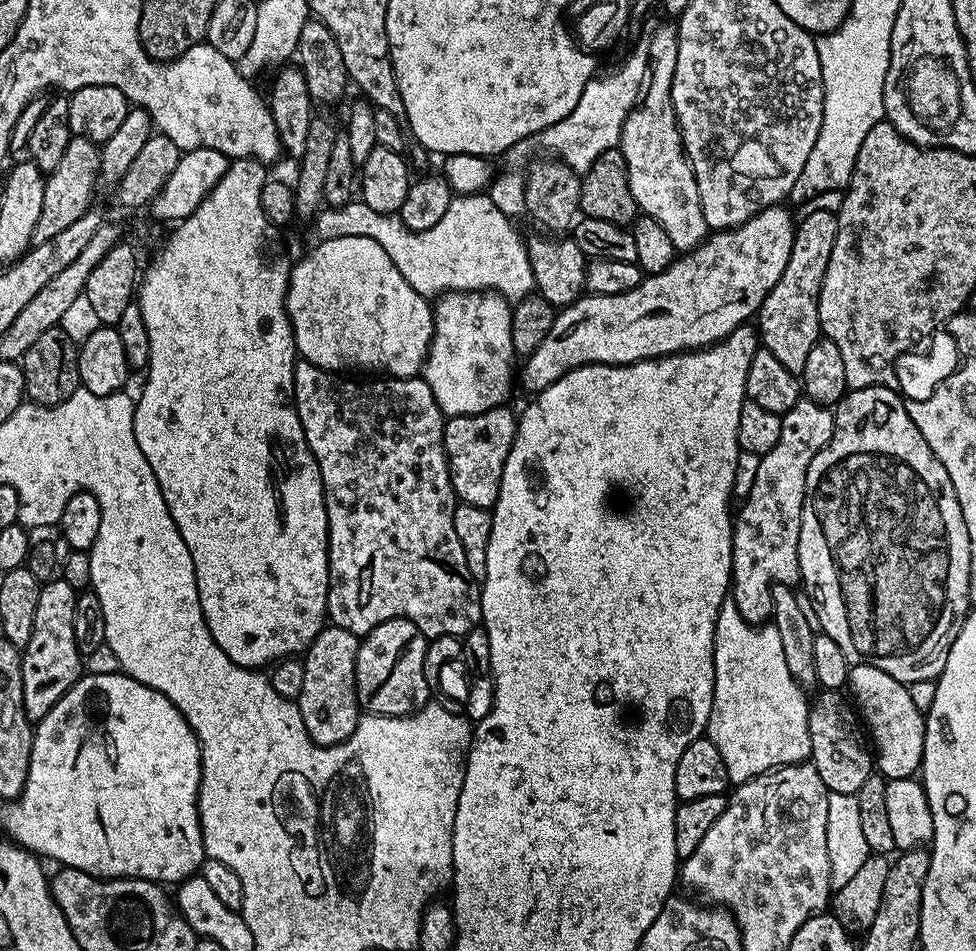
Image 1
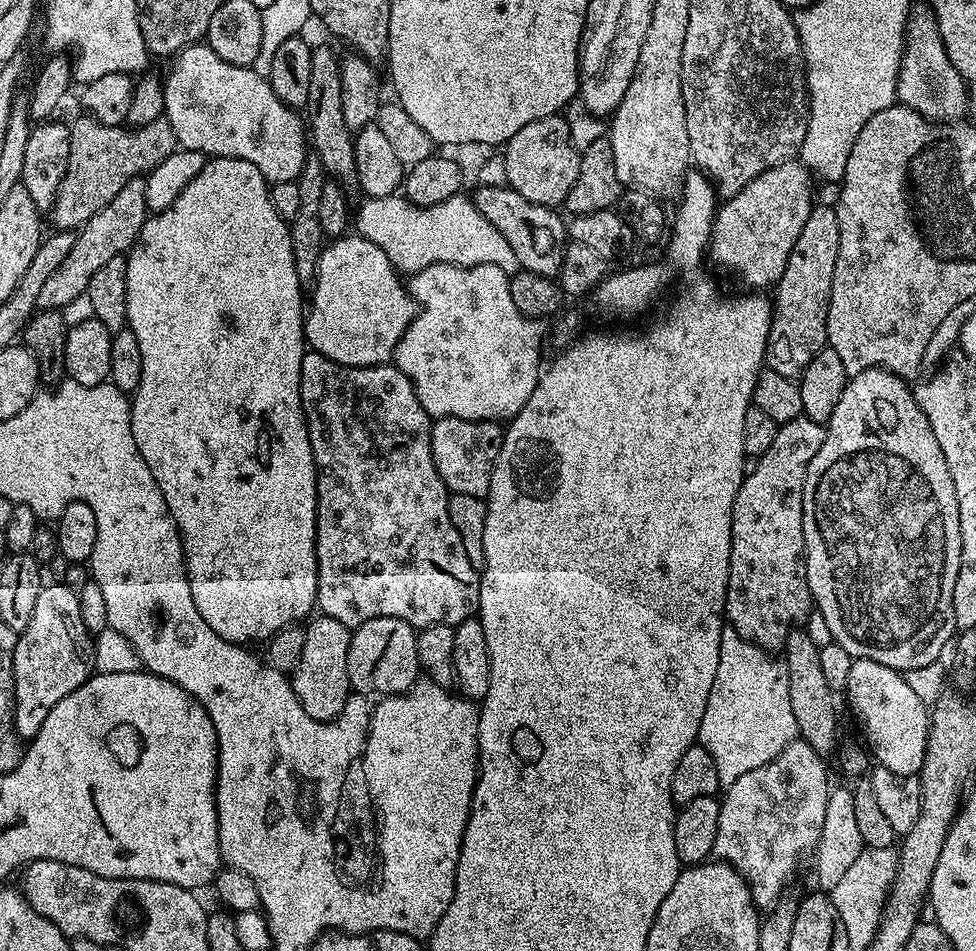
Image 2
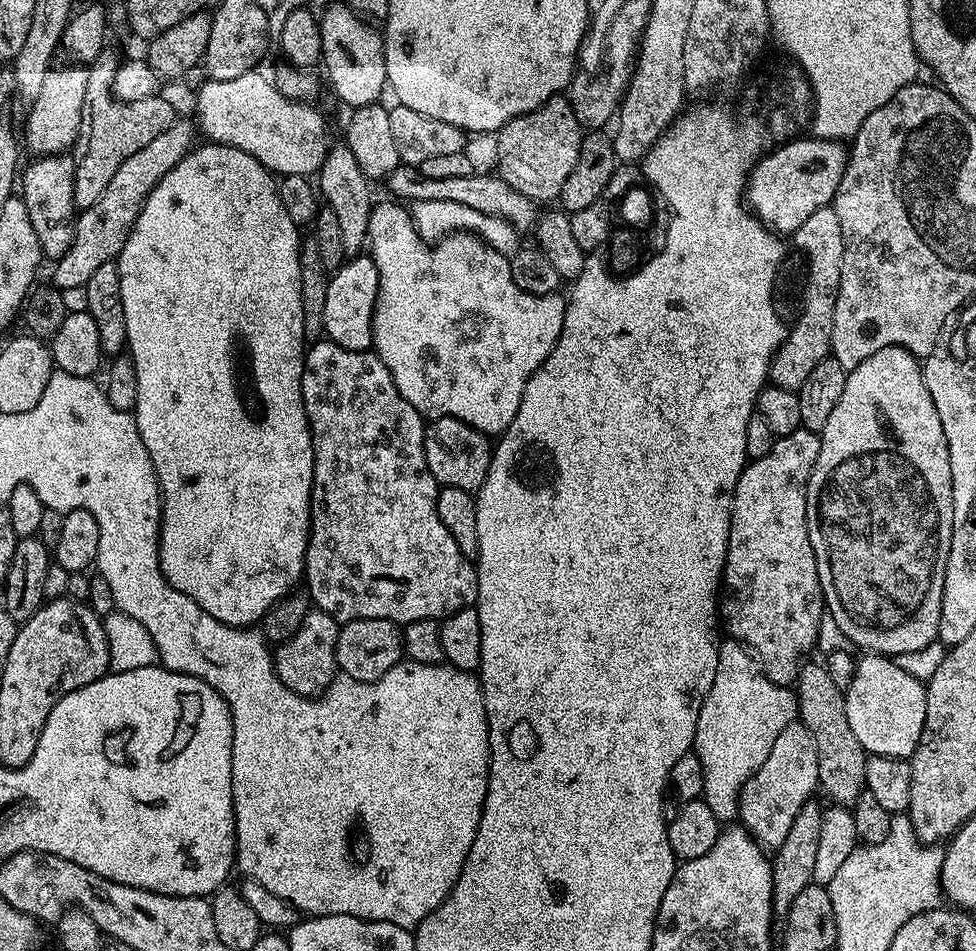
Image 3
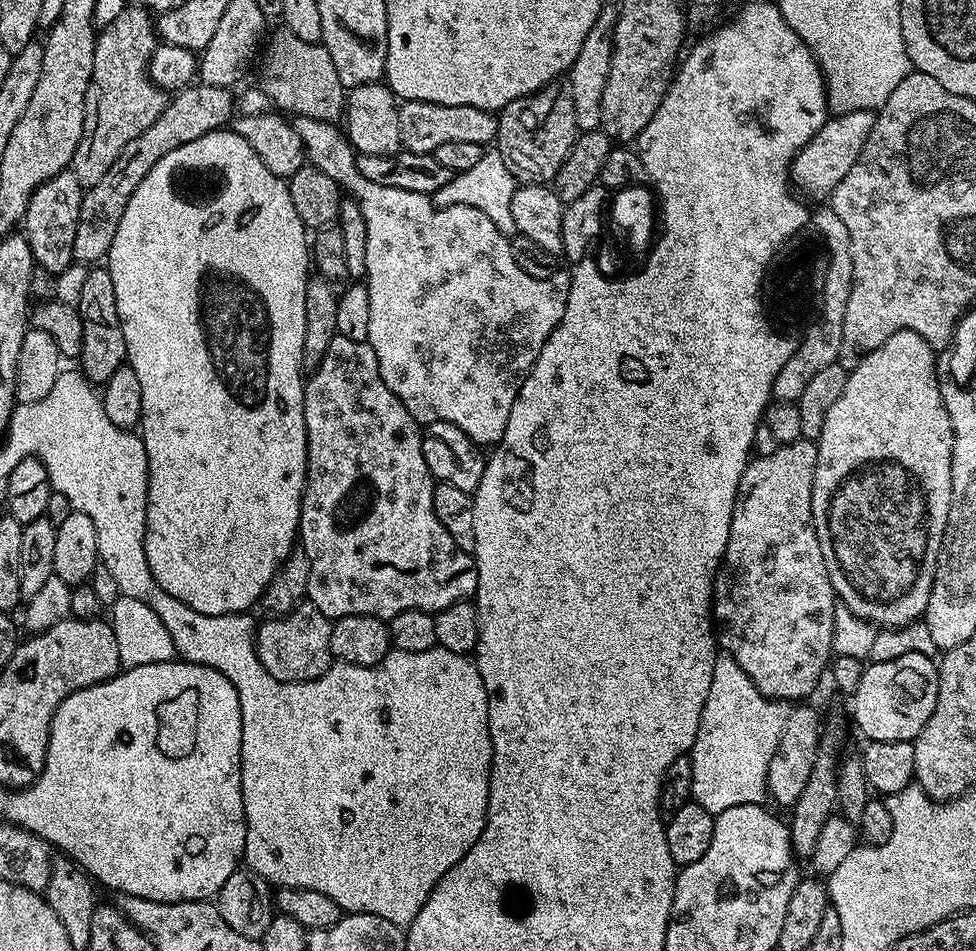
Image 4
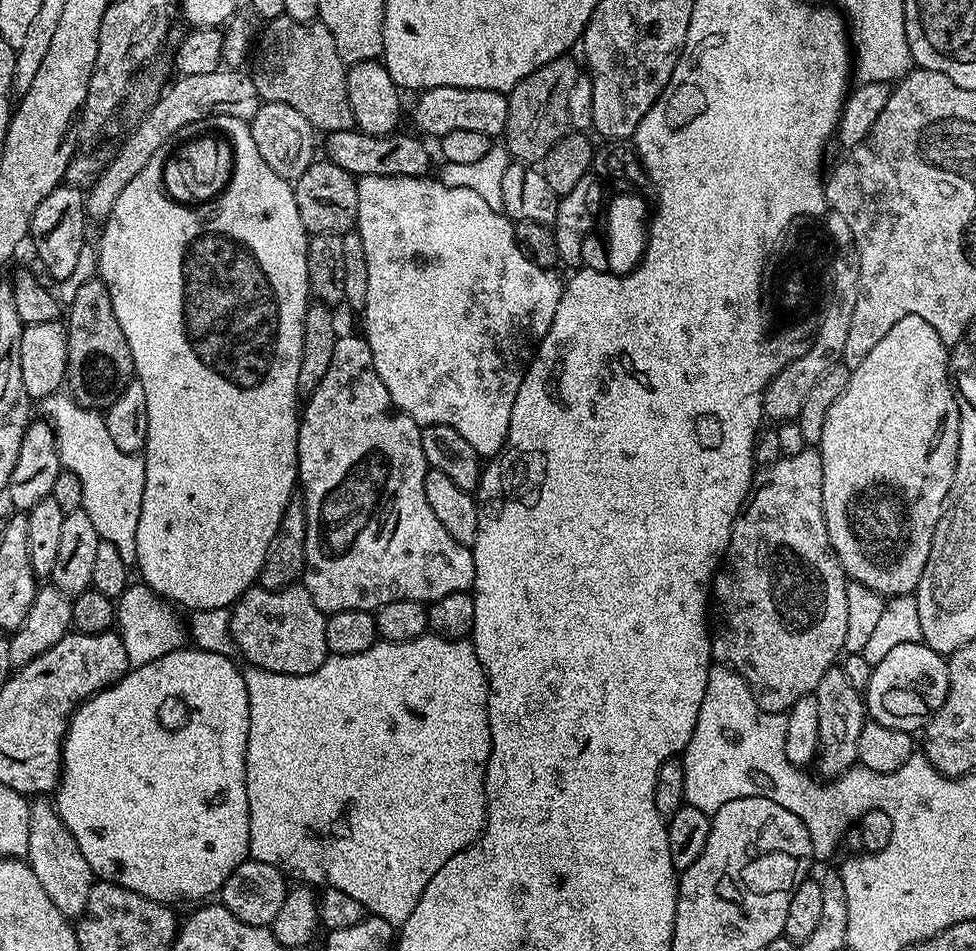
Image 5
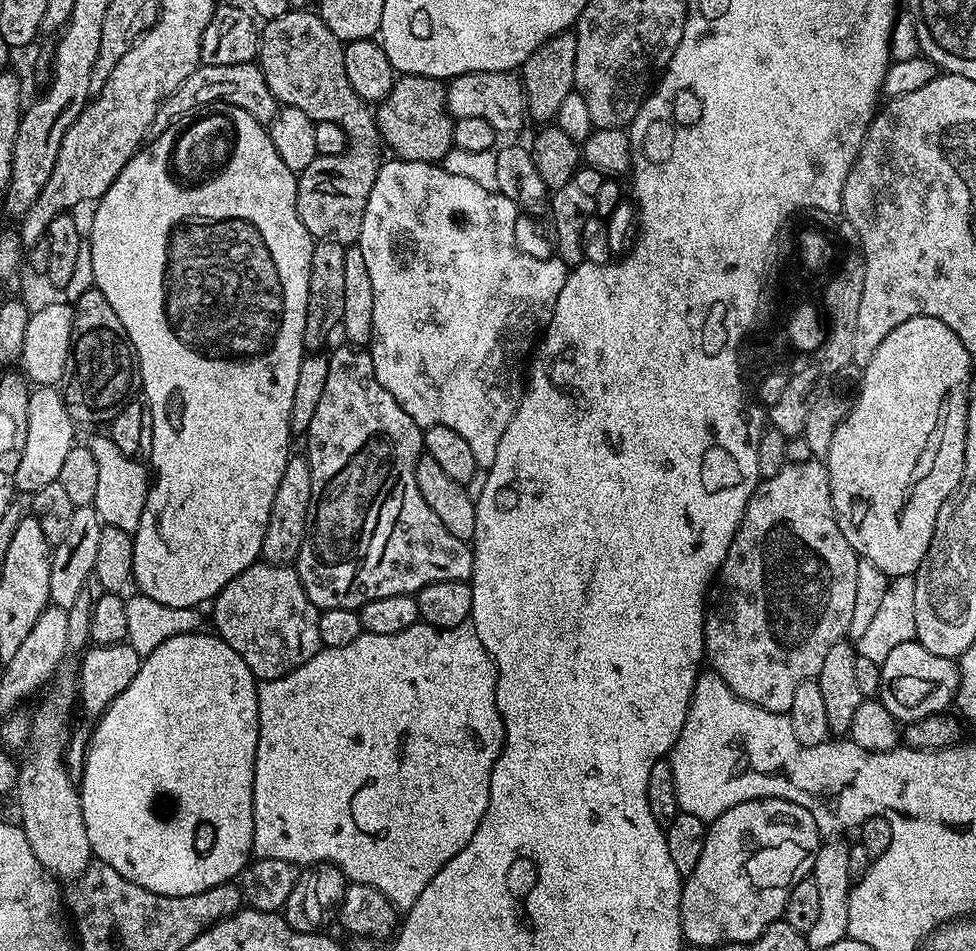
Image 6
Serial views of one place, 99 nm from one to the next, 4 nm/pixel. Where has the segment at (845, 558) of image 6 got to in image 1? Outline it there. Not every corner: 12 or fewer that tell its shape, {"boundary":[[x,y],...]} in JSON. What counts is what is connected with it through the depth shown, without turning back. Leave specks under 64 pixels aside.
{"boundary":[[802,398],[732,526],[730,600],[747,624],[800,584],[806,474],[836,429]]}

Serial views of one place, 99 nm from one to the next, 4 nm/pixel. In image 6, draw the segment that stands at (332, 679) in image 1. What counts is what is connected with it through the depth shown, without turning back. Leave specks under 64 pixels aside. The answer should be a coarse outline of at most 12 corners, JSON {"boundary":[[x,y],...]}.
{"boundary":[[251,564],[211,601],[215,635],[277,680],[322,645],[295,567]]}

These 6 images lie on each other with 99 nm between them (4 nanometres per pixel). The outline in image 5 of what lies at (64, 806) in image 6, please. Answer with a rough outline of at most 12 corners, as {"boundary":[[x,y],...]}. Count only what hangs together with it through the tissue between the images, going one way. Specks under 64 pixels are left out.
{"boundary":[[51,799],[30,804],[26,863],[69,918],[94,877]]}

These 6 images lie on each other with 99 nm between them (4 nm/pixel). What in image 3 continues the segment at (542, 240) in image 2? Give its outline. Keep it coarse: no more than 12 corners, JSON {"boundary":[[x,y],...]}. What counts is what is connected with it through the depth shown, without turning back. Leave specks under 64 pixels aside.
{"boundary":[[401,163],[386,187],[400,202],[462,202],[517,232],[535,229],[537,201],[498,174],[426,178]]}

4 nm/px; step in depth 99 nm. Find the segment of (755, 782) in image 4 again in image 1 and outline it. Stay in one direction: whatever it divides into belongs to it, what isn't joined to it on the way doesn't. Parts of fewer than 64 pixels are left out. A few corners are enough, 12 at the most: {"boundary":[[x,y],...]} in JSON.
{"boundary":[[718,614],[706,736],[729,781],[812,754],[776,625]]}

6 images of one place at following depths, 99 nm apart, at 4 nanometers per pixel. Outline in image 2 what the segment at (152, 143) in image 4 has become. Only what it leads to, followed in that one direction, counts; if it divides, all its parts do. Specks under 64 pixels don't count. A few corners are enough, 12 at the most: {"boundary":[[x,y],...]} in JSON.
{"boundary":[[128,180],[75,233],[38,293],[62,310],[110,258],[131,249],[149,215],[145,181]]}

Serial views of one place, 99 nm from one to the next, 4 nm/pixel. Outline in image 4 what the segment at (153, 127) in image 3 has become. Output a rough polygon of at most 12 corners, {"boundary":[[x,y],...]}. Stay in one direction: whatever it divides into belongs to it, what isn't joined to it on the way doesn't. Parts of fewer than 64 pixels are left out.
{"boundary":[[153,13],[99,29],[82,142],[85,190],[154,126],[169,97],[148,76]]}

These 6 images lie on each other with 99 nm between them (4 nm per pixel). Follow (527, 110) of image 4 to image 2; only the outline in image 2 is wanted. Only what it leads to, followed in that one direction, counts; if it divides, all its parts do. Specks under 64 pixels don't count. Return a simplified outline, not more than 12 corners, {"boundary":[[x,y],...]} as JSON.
{"boundary":[[557,114],[522,126],[502,148],[507,187],[563,205],[580,152]]}

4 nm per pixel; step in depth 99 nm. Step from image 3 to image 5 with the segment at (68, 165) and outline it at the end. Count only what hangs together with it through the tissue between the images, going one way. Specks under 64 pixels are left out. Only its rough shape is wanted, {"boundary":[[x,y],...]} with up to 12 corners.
{"boundary":[[85,193],[38,202],[28,235],[53,282],[70,278],[90,227]]}

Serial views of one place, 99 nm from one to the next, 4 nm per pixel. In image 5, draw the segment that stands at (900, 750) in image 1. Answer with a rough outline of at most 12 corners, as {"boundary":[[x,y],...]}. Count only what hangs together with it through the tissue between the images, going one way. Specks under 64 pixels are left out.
{"boundary":[[894,646],[864,693],[875,723],[910,734],[948,692],[947,659]]}

